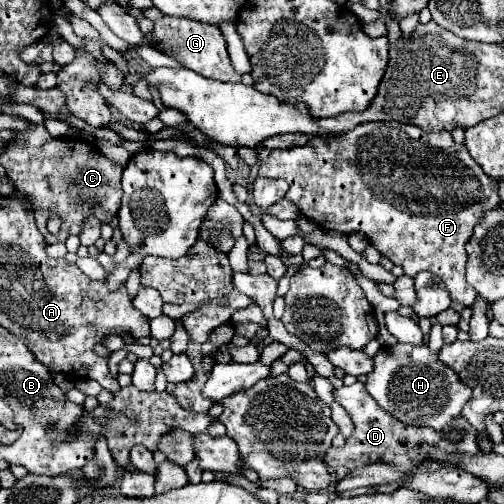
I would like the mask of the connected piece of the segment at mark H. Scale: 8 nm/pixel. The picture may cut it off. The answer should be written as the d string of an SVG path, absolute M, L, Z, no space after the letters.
M395 344L383 348L373 358L375 368L367 376L367 392L377 400L377 404L409 426L429 426L435 430L445 430L451 418L461 418L463 406L471 400L471 388L465 386L459 376L447 368L437 354L433 354L425 344Z

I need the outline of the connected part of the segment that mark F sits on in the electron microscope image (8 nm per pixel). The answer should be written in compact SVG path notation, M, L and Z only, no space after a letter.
M367 122L341 136L313 138L305 146L273 150L259 166L259 176L287 180L289 190L285 196L323 230L365 232L369 242L393 264L403 266L407 276L413 278L417 272L429 270L443 280L451 300L465 306L473 304L477 292L465 280L465 244L485 212L503 208L503 202L497 196L497 182L481 172L481 166L465 152L463 144L453 142L451 132L425 132L407 122Z

